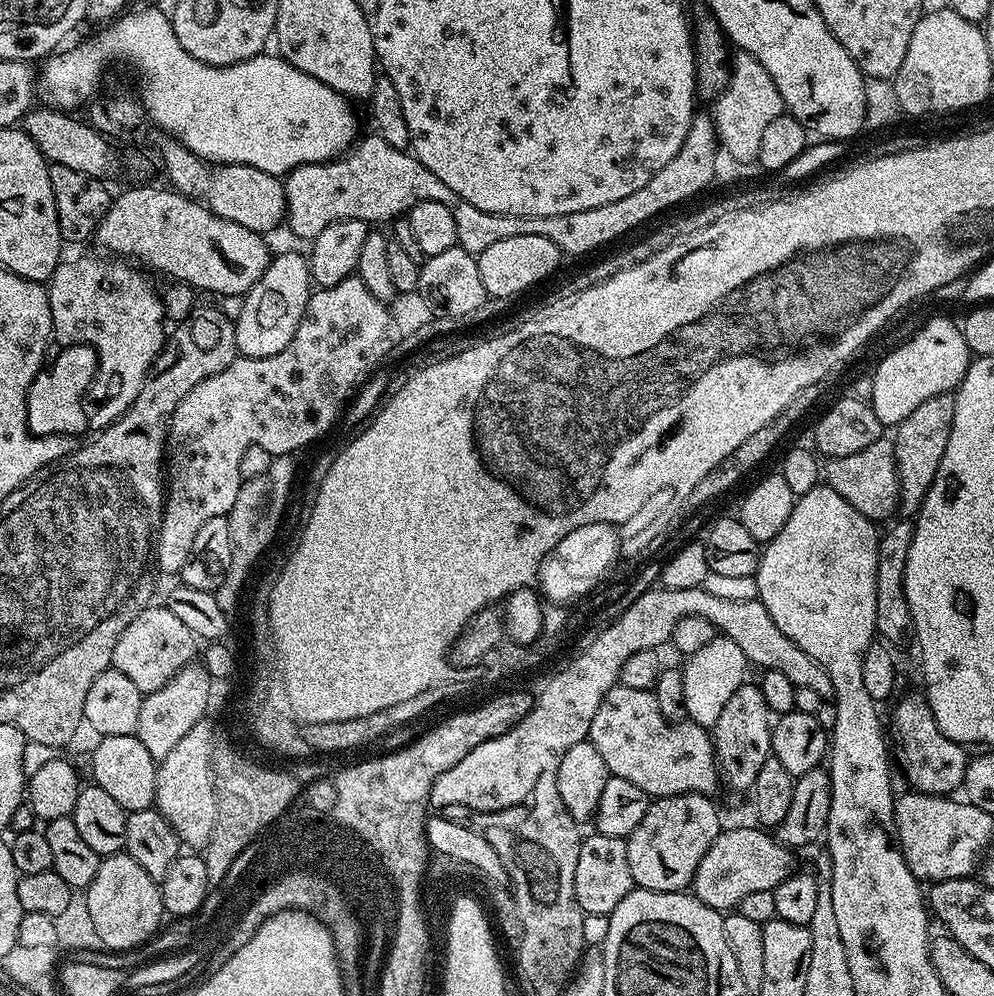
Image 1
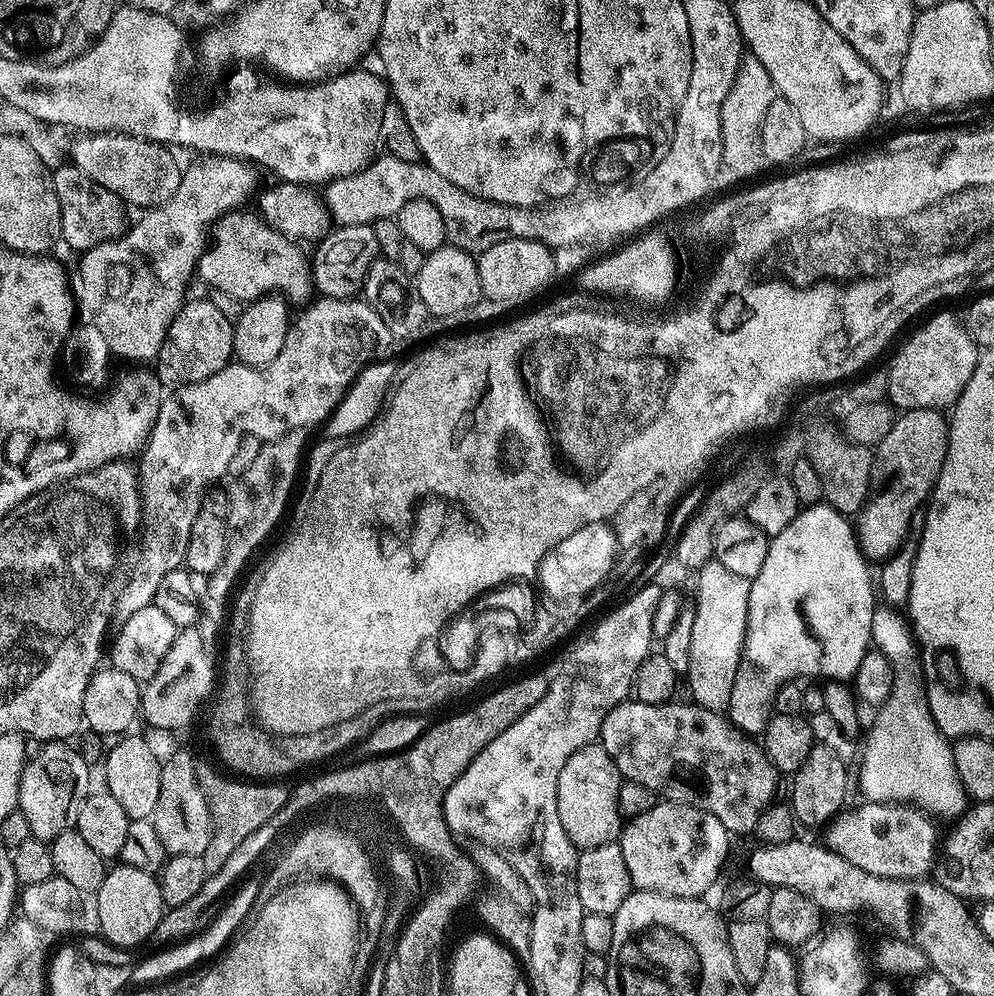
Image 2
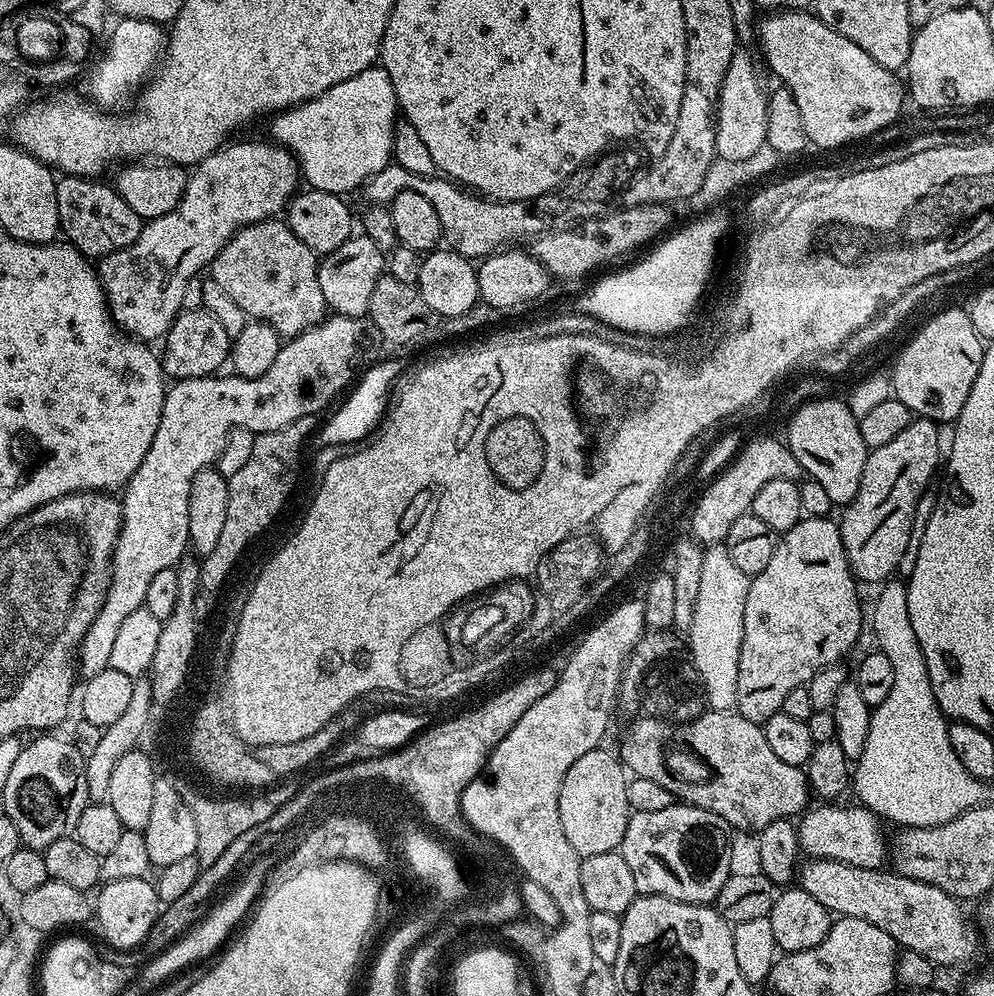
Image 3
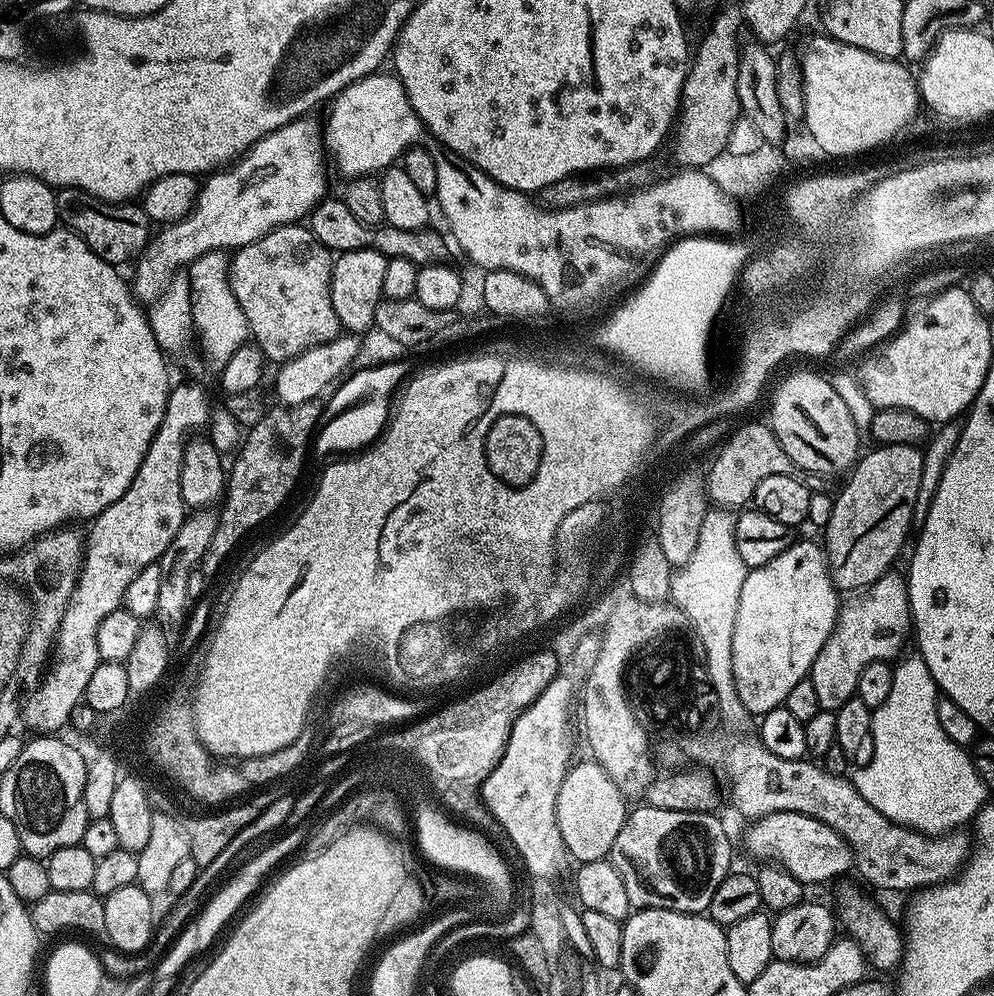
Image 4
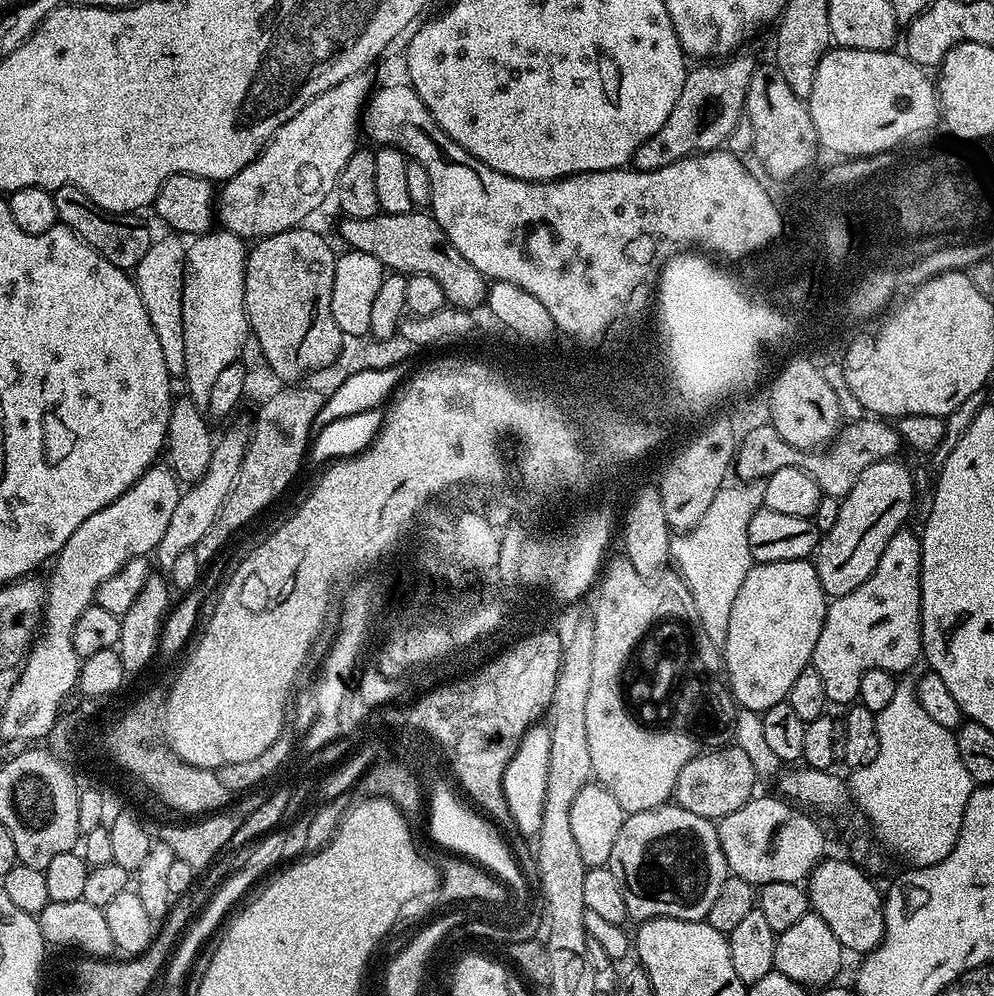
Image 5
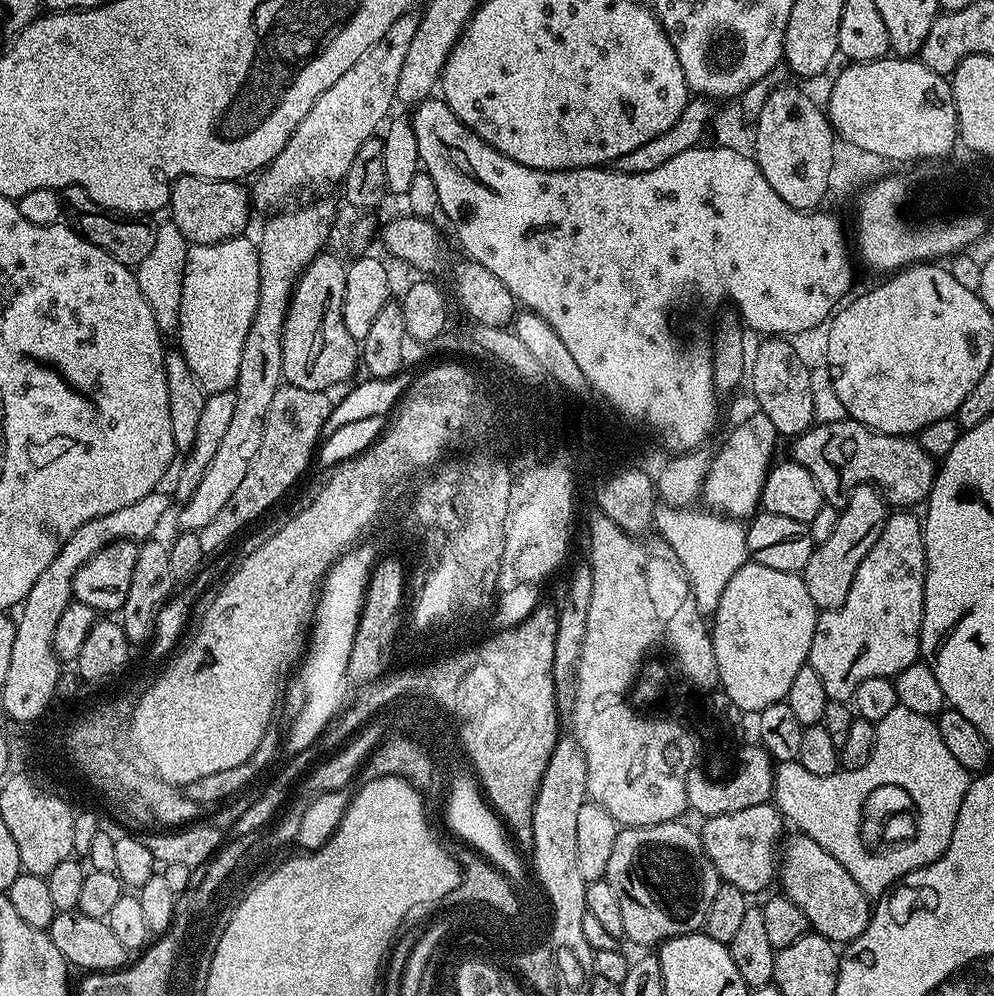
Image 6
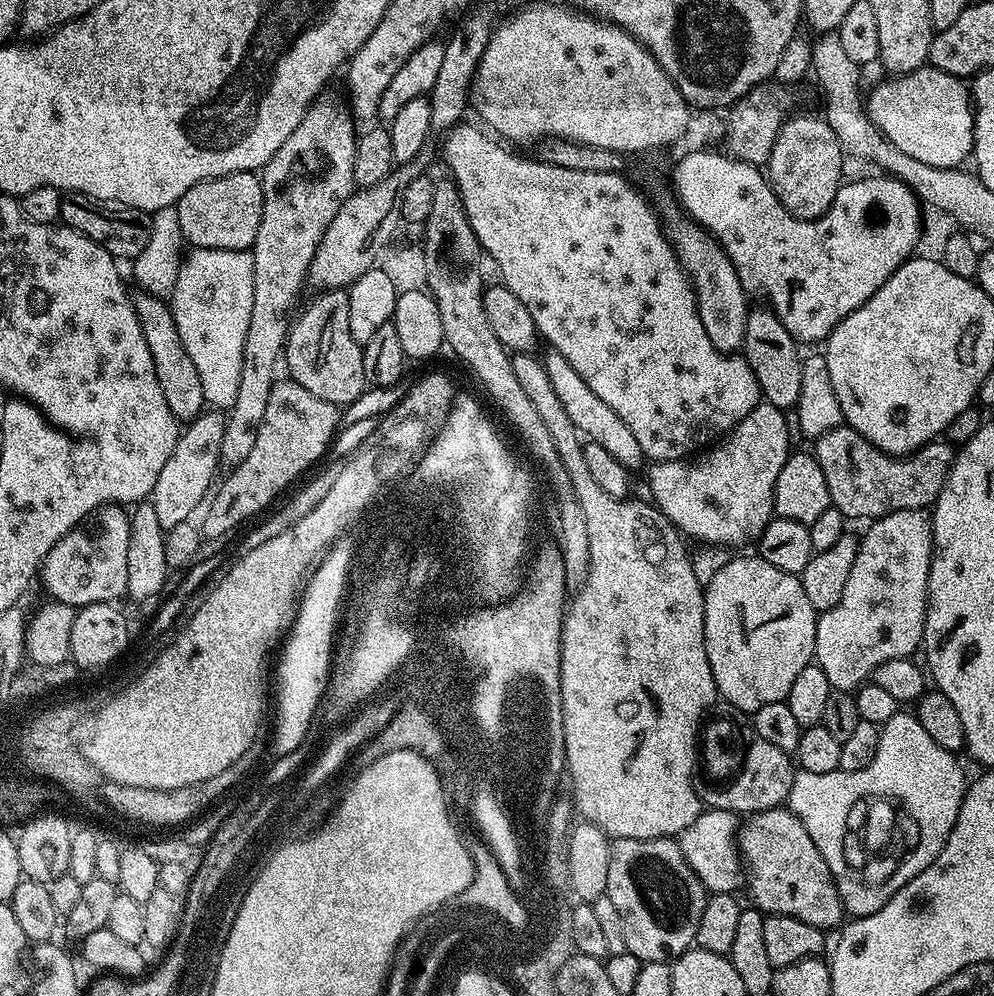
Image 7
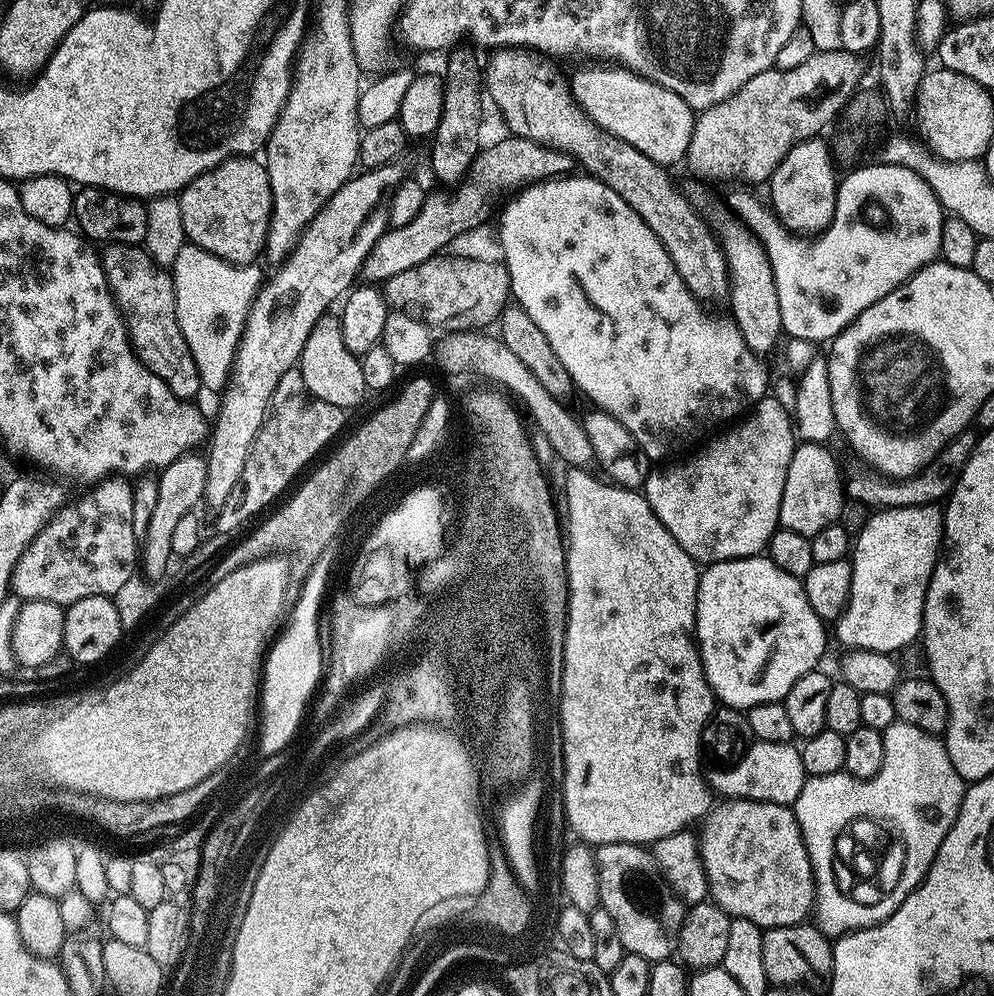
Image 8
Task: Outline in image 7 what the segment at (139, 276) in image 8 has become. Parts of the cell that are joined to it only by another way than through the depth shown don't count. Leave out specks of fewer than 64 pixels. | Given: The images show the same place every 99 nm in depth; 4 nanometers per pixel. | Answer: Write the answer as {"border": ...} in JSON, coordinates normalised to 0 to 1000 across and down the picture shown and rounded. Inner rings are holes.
{"border":[[[148,295],[138,296],[136,302],[143,335],[147,335],[147,347],[151,347],[151,359],[155,359],[155,371],[167,396],[167,408],[171,408],[178,423],[194,422],[207,410],[203,384],[199,381],[199,371],[195,371],[195,363],[191,363],[191,355],[187,355],[187,347],[183,347],[183,339],[179,339],[172,308],[162,298]]]}

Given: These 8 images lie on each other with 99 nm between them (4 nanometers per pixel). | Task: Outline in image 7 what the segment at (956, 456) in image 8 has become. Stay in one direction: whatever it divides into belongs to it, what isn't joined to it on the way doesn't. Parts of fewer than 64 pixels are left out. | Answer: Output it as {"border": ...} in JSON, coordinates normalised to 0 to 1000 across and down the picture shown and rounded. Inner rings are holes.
{"border":[[[844,428],[828,435],[819,442],[819,448],[823,468],[827,468],[827,476],[831,476],[831,488],[835,492],[837,509],[847,512],[847,516],[854,523],[861,522],[864,518],[890,518],[903,512],[937,511],[956,476],[963,455],[963,451],[954,442],[943,440],[916,458],[896,458],[880,450],[874,442],[867,440],[867,436],[852,428]]]}

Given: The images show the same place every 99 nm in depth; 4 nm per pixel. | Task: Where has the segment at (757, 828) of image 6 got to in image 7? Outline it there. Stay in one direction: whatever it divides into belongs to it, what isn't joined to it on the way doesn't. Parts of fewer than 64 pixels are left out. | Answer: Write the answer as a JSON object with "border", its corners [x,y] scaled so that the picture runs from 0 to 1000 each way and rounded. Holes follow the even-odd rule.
{"border":[[[712,811],[705,814],[704,819],[698,821],[698,825],[694,825],[694,829],[690,829],[690,833],[682,840],[682,846],[690,865],[696,870],[698,878],[702,878],[702,882],[713,897],[739,897],[740,891],[743,888],[745,891],[749,887],[751,872],[746,866],[742,846],[742,836],[745,831],[746,823],[741,816]]]}

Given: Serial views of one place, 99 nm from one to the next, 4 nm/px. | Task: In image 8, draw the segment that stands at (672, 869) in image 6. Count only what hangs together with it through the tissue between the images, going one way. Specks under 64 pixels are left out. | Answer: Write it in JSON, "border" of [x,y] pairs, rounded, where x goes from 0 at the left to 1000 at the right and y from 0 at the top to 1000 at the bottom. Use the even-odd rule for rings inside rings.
{"border":[[[606,847],[599,852],[599,857],[604,886],[604,911],[612,915],[614,922],[618,922],[618,930],[622,930],[622,942],[626,942],[626,950],[628,951],[629,957],[644,959],[653,966],[677,963],[677,961],[681,959],[684,950],[684,937],[688,935],[690,908],[689,905],[682,899],[681,894],[673,888],[672,881],[664,870],[663,864],[660,863],[659,854],[653,853],[646,847]]]}

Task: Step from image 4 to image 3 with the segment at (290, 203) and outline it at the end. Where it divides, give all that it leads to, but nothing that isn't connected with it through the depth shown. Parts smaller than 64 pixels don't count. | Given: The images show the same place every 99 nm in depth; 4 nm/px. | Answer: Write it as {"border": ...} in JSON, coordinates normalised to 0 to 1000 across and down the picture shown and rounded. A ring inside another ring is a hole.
{"border":[[[269,143],[270,145],[233,145],[220,149],[215,155],[211,155],[206,161],[202,161],[200,165],[192,170],[189,178],[189,186],[185,192],[185,198],[179,203],[176,213],[171,215],[163,215],[159,219],[148,222],[142,228],[139,239],[131,247],[127,247],[121,253],[112,253],[109,257],[104,258],[99,265],[99,276],[101,285],[105,289],[105,296],[109,298],[109,311],[112,320],[115,322],[118,329],[122,333],[142,342],[154,343],[160,342],[171,331],[171,327],[175,324],[178,317],[181,316],[185,309],[185,301],[191,296],[189,284],[200,275],[201,272],[208,270],[212,266],[213,260],[220,255],[227,247],[228,243],[234,235],[240,232],[241,229],[248,228],[249,225],[259,225],[262,221],[269,221],[277,218],[279,215],[285,214],[289,210],[293,200],[300,192],[300,186],[303,184],[302,166],[299,165],[297,157],[288,149],[279,147],[277,144]]]}

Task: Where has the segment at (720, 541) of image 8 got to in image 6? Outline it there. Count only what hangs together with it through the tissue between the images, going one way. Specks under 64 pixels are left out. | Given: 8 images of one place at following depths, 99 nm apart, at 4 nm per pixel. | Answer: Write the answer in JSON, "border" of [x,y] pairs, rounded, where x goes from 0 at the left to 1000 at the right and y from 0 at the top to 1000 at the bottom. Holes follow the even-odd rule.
{"border":[[[761,412],[757,419],[741,425],[724,452],[715,459],[709,478],[706,502],[717,514],[741,520],[756,520],[766,509],[767,488],[773,479],[773,471],[779,465],[783,435],[779,424]]]}

